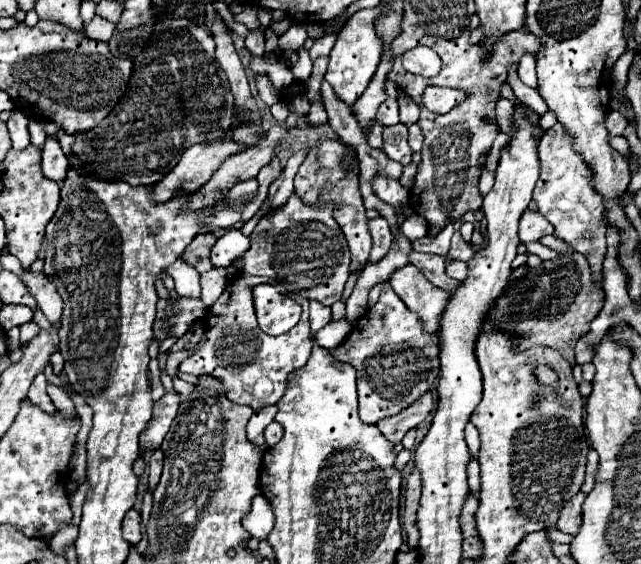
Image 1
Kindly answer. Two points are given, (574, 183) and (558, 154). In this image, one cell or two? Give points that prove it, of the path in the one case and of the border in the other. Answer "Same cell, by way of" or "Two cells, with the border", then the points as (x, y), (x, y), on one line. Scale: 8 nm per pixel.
Same cell, by way of (571, 170)

